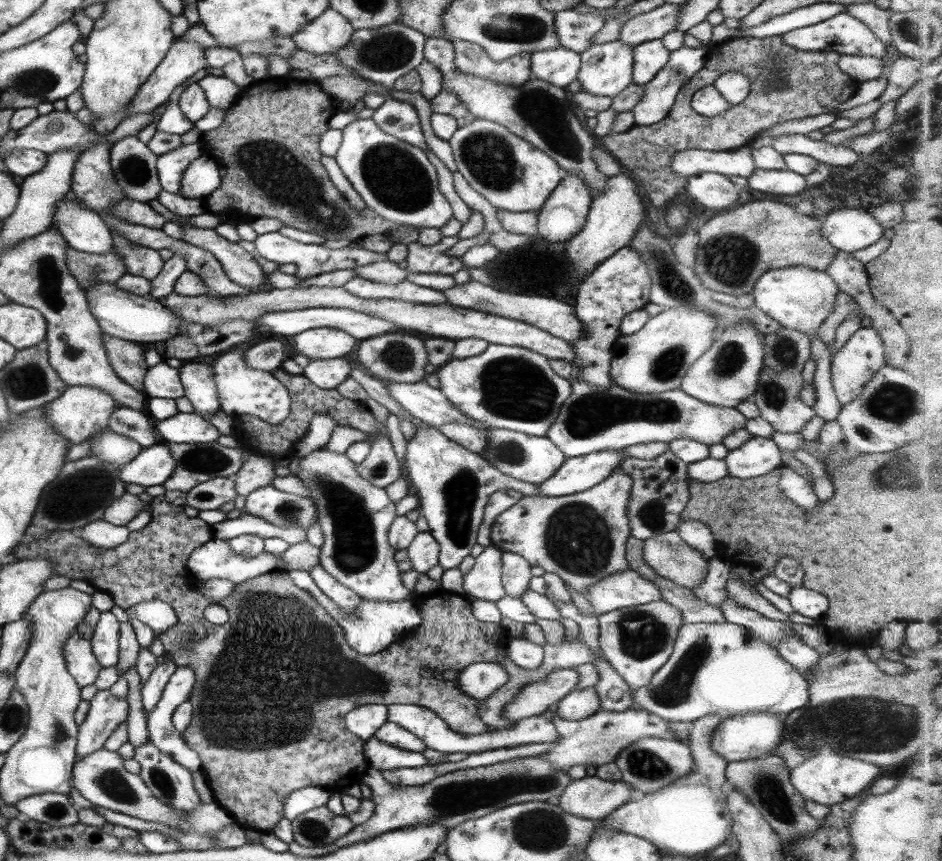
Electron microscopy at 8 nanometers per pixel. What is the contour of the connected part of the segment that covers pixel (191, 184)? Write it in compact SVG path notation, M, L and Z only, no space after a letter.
M202 154L183 171L180 196L205 199L220 187L221 180L218 162L212 156Z

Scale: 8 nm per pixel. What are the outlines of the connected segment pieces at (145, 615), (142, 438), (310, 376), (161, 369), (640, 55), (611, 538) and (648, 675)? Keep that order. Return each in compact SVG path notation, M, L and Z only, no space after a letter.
M158 599L136 603L126 611L130 619L143 622L156 634L166 632L178 624L175 610L168 603Z
M118 406L114 414L110 415L109 428L146 448L161 441L154 423L155 421L147 414Z
M346 358L312 360L303 375L320 389L332 390L350 376L351 365Z
M161 362L148 369L144 375L144 390L152 398L180 398L185 390L180 380L180 371L166 362Z
M662 40L643 42L634 47L634 72L632 83L648 84L656 73L668 63L672 53L662 44Z
M620 464L606 480L578 495L523 496L496 516L492 545L502 552L523 556L545 572L557 574L567 586L586 595L592 583L628 569L626 543L631 530L626 514L632 486L632 477Z
M660 599L598 615L599 644L604 658L626 680L631 690L650 683L654 673L670 658L684 616Z

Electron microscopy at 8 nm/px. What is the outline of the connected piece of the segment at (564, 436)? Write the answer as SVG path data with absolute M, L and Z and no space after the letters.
M575 375L572 392L564 400L557 419L546 436L566 458L586 456L602 450L624 450L651 442L669 443L680 437L712 446L720 444L733 430L745 428L748 419L737 408L712 406L688 396L682 389L638 394L613 383L610 388L596 388Z

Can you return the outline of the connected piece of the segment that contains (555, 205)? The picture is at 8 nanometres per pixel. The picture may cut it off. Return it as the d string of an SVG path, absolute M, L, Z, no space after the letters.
M567 172L562 182L548 196L543 208L537 211L537 236L551 243L569 242L586 225L592 205L592 194L584 180L572 172Z

